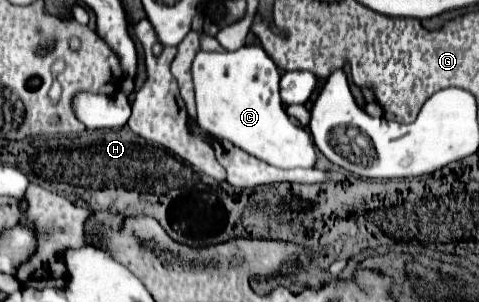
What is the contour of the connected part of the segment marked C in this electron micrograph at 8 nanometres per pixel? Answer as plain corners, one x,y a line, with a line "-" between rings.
244,45
238,51
222,53
200,51
192,63
192,81
200,105
198,127
204,133
222,137
274,167
312,169
316,165
314,141
286,115
280,101
278,69
262,47

